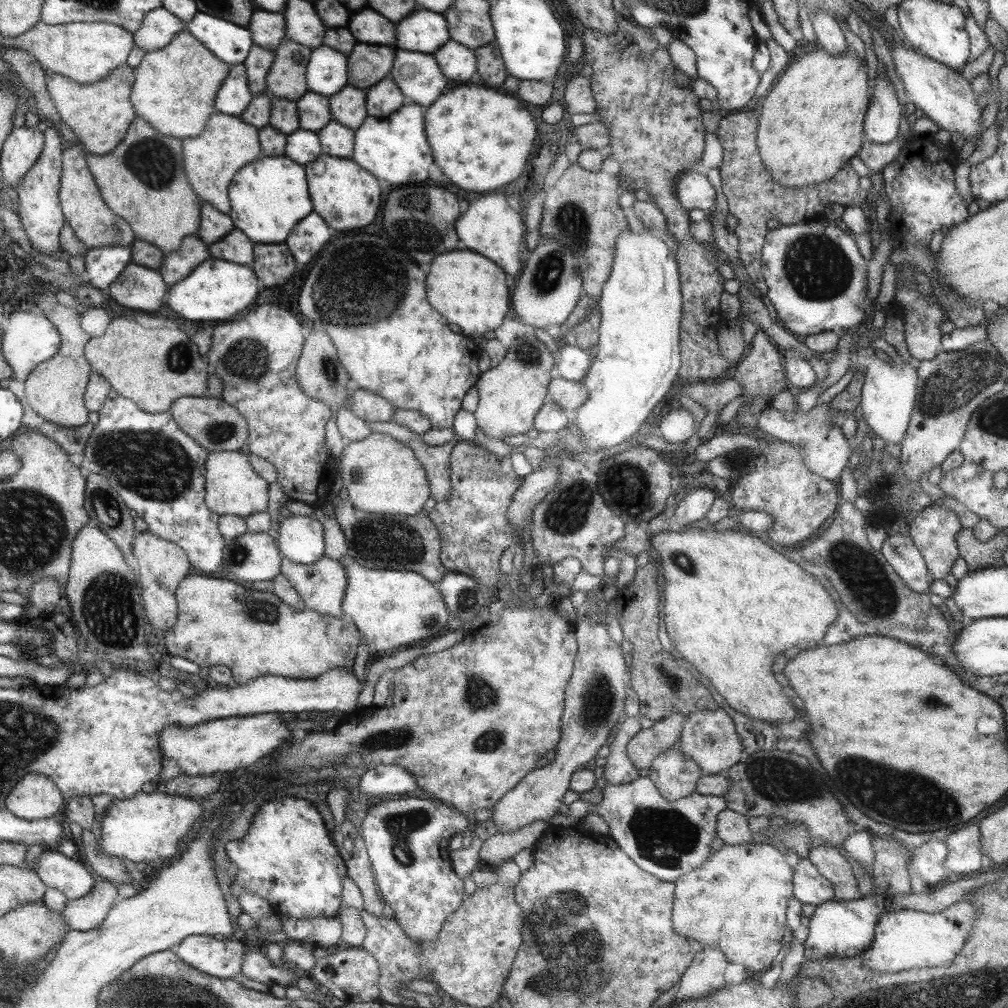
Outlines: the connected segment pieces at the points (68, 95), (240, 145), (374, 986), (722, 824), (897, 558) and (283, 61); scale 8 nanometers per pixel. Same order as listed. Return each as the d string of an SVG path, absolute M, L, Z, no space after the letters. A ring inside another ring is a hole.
M126 64L117 67L115 71L105 77L100 83L93 84L81 84L68 76L63 76L61 73L46 71L48 89L55 101L62 121L72 129L72 132L89 152L99 156L113 152L123 142L128 132L127 128L130 127L129 122L132 122L133 118L135 118L136 110L133 110L133 106L131 106L131 86L133 86L135 78L136 73Z
M214 113L209 116L199 136L182 139L182 144L185 146L185 176L189 176L193 192L197 192L201 202L209 203L214 209L228 215L228 186L231 178L245 164L263 156L258 129L244 123L239 117Z
M339 948L338 952L315 960L315 967L309 971L310 978L315 978L321 986L344 1003L369 1003L378 1001L377 962L371 954L360 948Z
M725 809L716 815L716 837L725 845L753 842L753 835L747 829L748 817Z
M908 534L886 536L879 551L909 589L917 593L928 593L934 578Z
M284 38L273 52L275 58L271 70L268 71L267 92L274 98L296 101L308 91L307 66L312 49Z

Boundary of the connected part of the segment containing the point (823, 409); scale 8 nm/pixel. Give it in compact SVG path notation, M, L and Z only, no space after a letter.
M827 403L813 407L809 410L798 410L796 413L783 412L767 406L759 413L757 421L757 431L772 439L793 445L799 448L803 454L804 466L816 476L824 477L825 480L833 480L839 476L841 468L845 466L849 458L849 448L845 438L839 432L839 424L829 424L829 414L827 414Z

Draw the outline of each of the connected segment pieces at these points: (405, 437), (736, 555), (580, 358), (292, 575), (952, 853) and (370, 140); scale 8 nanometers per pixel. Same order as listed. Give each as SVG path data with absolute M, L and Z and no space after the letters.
M392 420L387 422L366 422L366 425L371 433L386 434L393 440L401 441L409 446L409 449L420 460L420 464L427 474L431 498L437 502L447 497L447 494L451 494L449 456L451 450L459 442L456 436L453 436L449 442L441 446L433 446L425 444L422 441L422 435L415 434L392 422Z
M701 524L689 526L682 531L657 531L649 536L651 553L660 564L658 572L662 576L663 584L663 610L662 623L665 625L665 632L669 637L673 648L681 654L682 662L689 662L701 676L705 676L711 686L721 695L721 698L735 711L741 714L751 716L753 718L775 723L775 720L791 720L795 716L795 710L789 706L787 698L781 694L781 686L773 680L773 674L769 672L769 666L773 662L773 656L777 652L783 652L785 648L797 644L799 640L821 640L823 634L828 630L829 622L835 620L837 612L835 606L831 602L831 598L827 596L827 592L815 582L815 578L811 574L807 574L807 570L803 572L801 568L795 566L795 562L783 558L779 552L771 550L767 544L763 544L761 540L751 534L743 534L743 532L733 532L733 530L715 530L709 526Z
M565 345L559 356L555 365L557 376L571 382L582 381L592 366L593 359L589 357L589 352L575 345Z
M279 552L280 574L286 578L291 587L297 592L304 604L304 608L308 608L313 612L321 615L335 616L337 618L344 617L342 611L342 600L345 594L345 586L347 586L345 571L340 561L331 560L326 556L321 557L313 564L297 564L284 557Z
M967 823L961 829L946 836L947 856L942 862L943 868L953 877L982 870L980 830L977 823Z
M406 102L400 111L386 118L369 117L354 130L354 147L352 161L366 169L379 180L387 180L389 184L405 184L405 182L421 182L427 178L431 160L431 150L425 142L423 132L423 110L411 102Z

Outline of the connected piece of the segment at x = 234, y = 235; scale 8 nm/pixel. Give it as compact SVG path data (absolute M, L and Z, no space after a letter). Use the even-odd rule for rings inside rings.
M233 230L231 234L222 236L217 242L208 245L208 252L212 258L221 260L233 260L233 264L251 264L251 260L255 258L252 253L254 243L247 240L239 230Z

